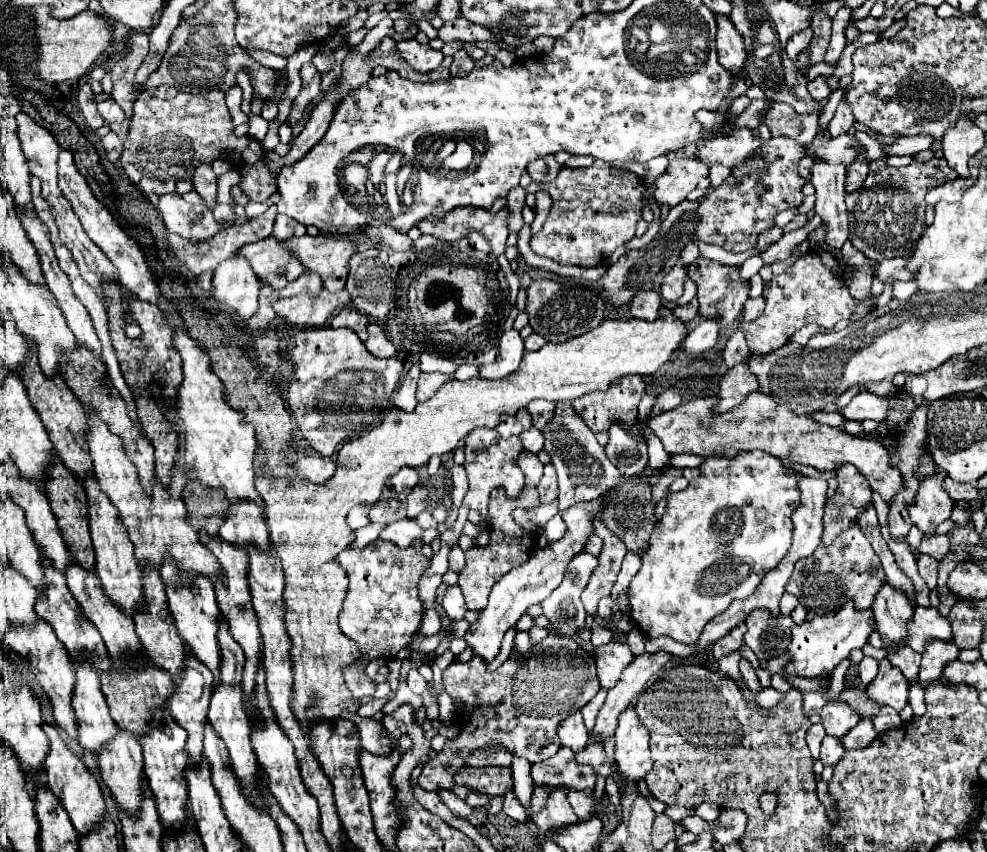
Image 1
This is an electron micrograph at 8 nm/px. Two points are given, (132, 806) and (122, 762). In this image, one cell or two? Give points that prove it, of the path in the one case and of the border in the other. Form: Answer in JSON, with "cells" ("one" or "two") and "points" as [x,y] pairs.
{"cells":"one","points":[[127,783]]}

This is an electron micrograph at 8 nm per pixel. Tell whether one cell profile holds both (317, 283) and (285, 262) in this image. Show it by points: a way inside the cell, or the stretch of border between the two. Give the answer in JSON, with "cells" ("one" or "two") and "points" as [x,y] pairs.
{"cells":"two","points":[[280,291],[283,288],[285,288],[285,286],[289,282],[296,280],[301,274],[303,274],[304,271],[306,271]]}

